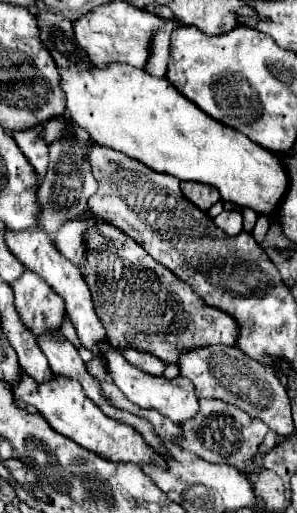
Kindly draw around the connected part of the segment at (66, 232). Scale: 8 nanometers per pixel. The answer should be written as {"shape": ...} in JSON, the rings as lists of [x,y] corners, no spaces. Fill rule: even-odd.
{"shape":[[[87,214],[81,218],[71,220],[69,224],[65,222],[57,234],[55,234],[55,246],[59,248],[59,252],[67,254],[67,258],[75,264],[81,264],[81,260],[85,260],[85,250],[83,250],[83,232],[91,230],[97,218]]]}

